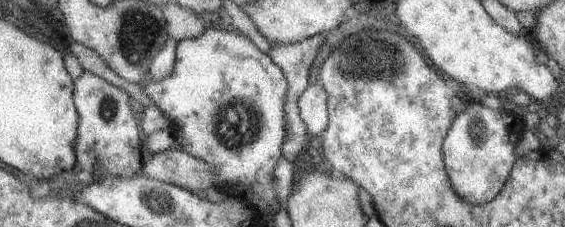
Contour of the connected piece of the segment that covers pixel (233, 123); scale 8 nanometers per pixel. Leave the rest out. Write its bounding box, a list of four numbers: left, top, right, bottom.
[141,26,287,210]

